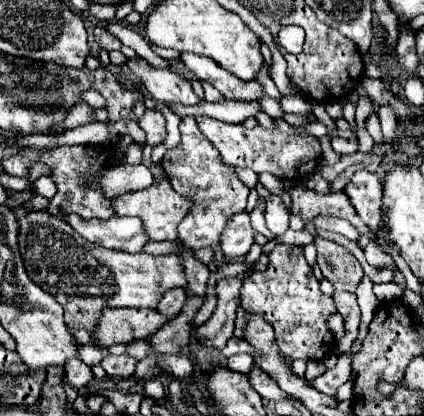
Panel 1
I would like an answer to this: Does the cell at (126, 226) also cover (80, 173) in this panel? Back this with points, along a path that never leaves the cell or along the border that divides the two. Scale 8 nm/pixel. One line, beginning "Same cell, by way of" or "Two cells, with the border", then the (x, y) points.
Two cells, with the border (64, 217), (70, 216), (71, 214), (78, 214), (81, 218), (84, 218), (85, 220), (90, 220), (91, 218), (107, 219), (111, 216), (116, 215)

